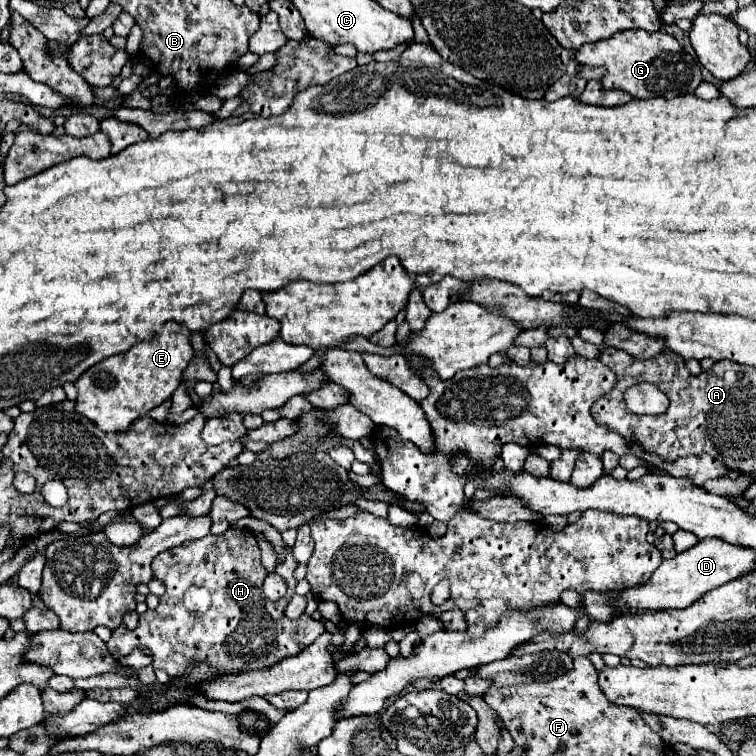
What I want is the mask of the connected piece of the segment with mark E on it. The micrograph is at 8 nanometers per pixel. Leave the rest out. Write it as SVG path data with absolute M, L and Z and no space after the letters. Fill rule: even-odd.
M167 321L159 333L135 343L127 353L99 361L83 373L75 387L79 389L75 411L89 417L101 431L125 431L135 419L147 415L173 395L181 383L181 373L193 357L189 333L175 321Z

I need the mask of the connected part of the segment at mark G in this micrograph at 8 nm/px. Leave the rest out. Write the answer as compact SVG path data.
M645 29L619 31L613 37L603 39L599 43L583 45L581 49L577 49L575 59L577 59L577 63L587 65L587 67L605 67L607 75L603 77L603 89L621 89L621 91L633 95L635 99L651 99L651 97L673 99L673 97L679 97L685 93L693 93L697 89L697 85L701 83L701 71L699 71L695 57L685 53L683 47L679 45L679 41L665 31L655 31L655 33L649 33Z

